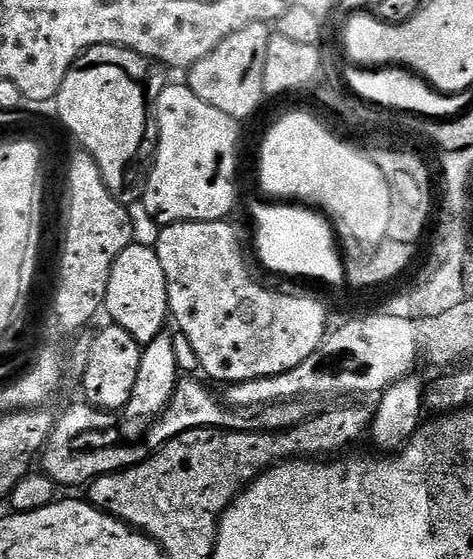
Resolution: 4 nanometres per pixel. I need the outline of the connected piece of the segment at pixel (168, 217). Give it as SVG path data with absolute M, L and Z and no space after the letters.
M166 83L157 103L157 147L143 197L147 214L151 214L158 225L232 217L233 207L237 204L237 147L241 144L241 132L237 128L240 128L238 121L211 106L211 102L203 102L199 94L189 89L188 83Z

